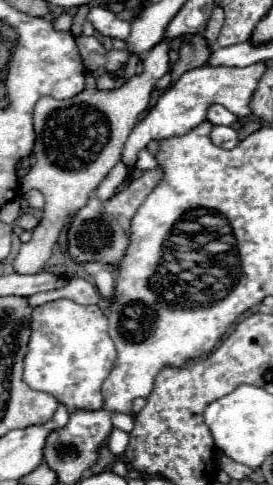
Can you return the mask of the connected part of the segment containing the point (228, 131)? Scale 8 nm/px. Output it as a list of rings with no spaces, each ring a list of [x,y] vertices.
[[[214,126],[210,132],[210,140],[220,148],[234,148],[238,144],[238,132],[230,126]]]

